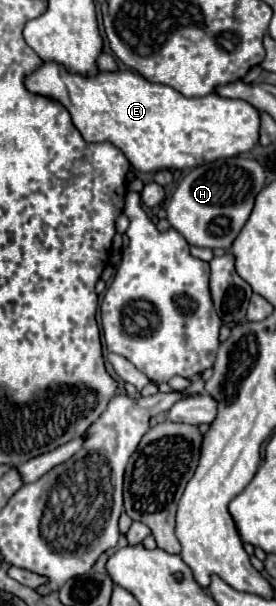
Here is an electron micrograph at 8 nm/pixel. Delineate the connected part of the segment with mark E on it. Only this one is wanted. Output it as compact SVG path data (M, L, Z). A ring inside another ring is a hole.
M49 61L25 77L25 87L33 95L59 101L71 113L73 125L85 141L107 141L115 145L141 173L193 169L201 163L245 153L259 139L259 111L251 103L225 99L215 93L185 97L173 87L149 83L133 71L81 75Z

